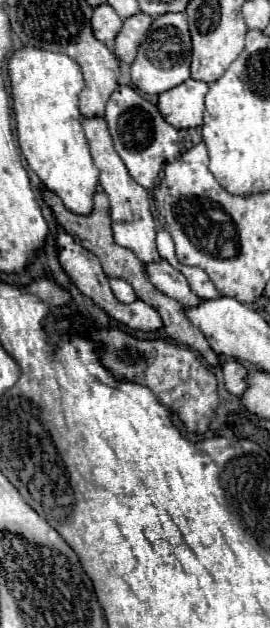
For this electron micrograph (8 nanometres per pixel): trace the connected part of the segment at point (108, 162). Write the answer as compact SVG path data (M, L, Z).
M83 117L81 125L83 125L85 137L87 137L89 147L91 147L91 157L95 161L95 165L101 169L99 183L105 189L109 201L111 201L111 221L113 221L115 241L119 245L131 249L143 263L159 261L159 253L157 253L157 247L155 247L155 221L153 221L153 215L151 215L149 195L139 183L135 183L131 179L125 163L121 161L121 157L113 149L113 141L111 141L109 129L107 129L107 121L103 117L93 117L93 119Z

